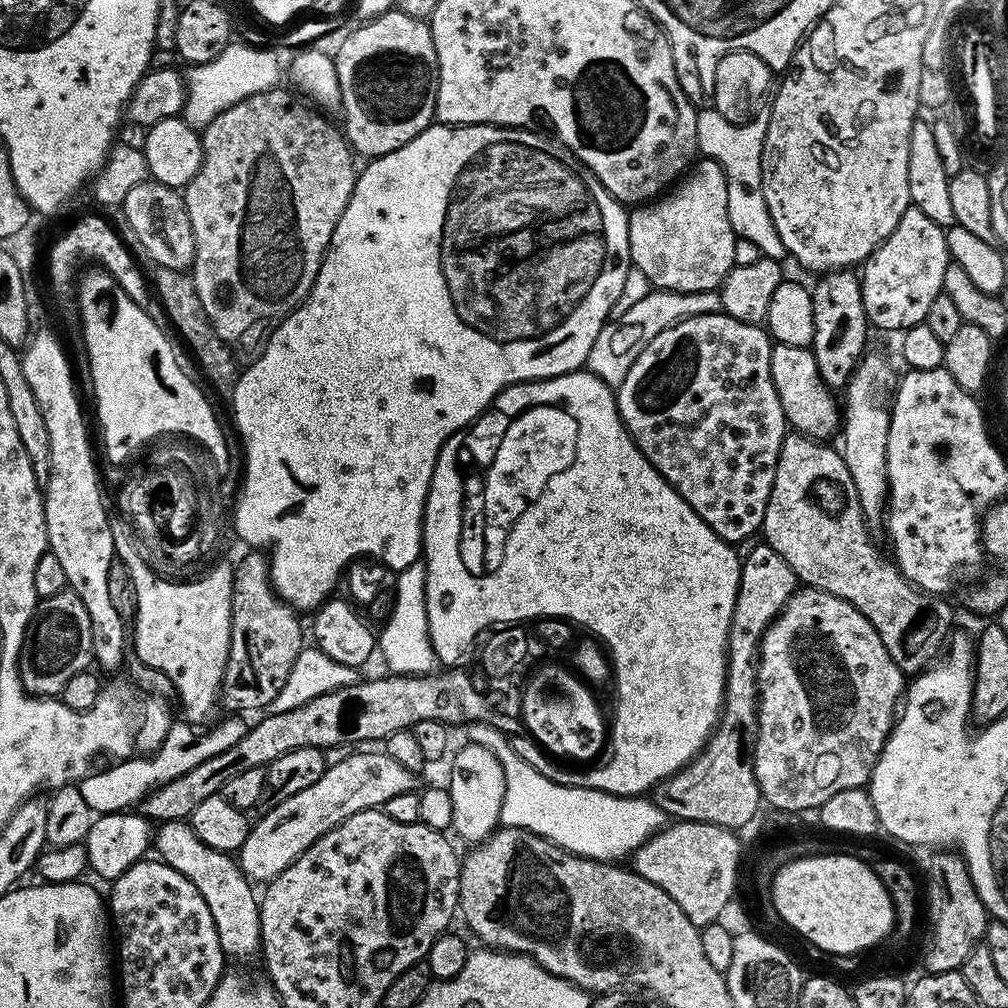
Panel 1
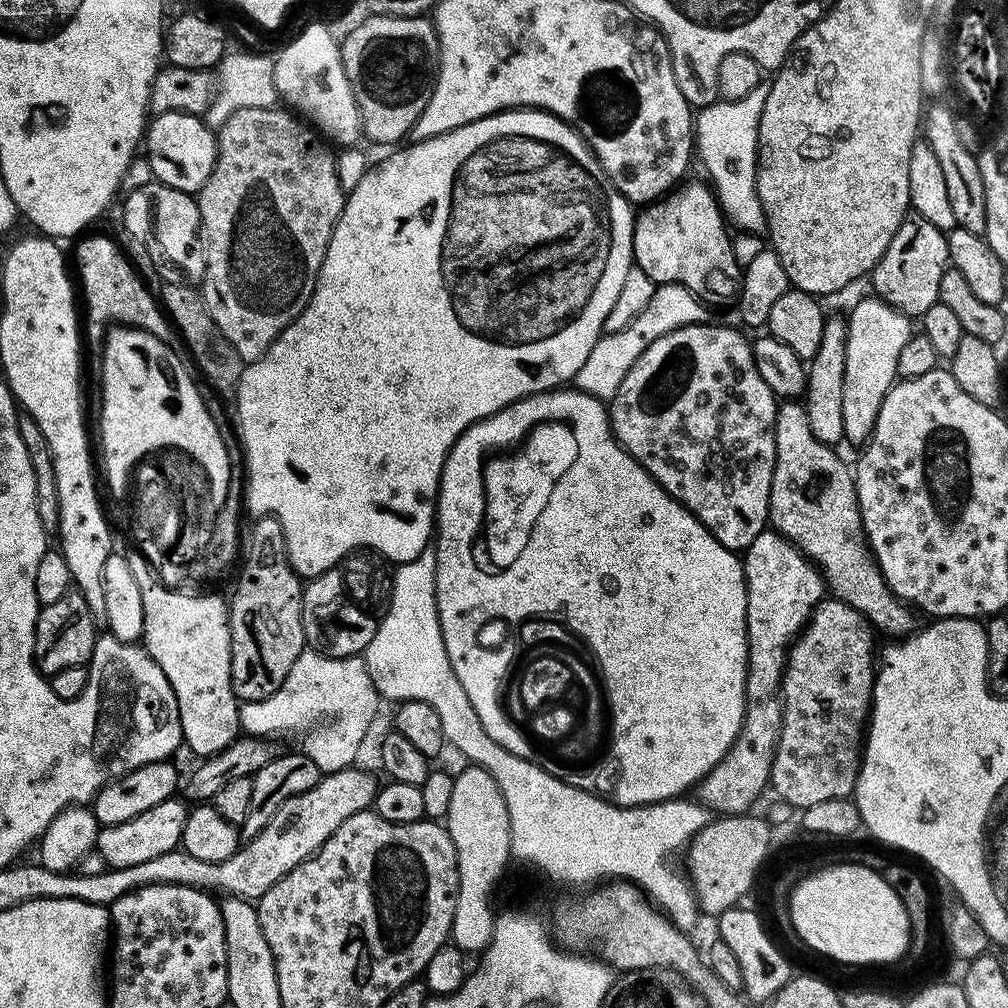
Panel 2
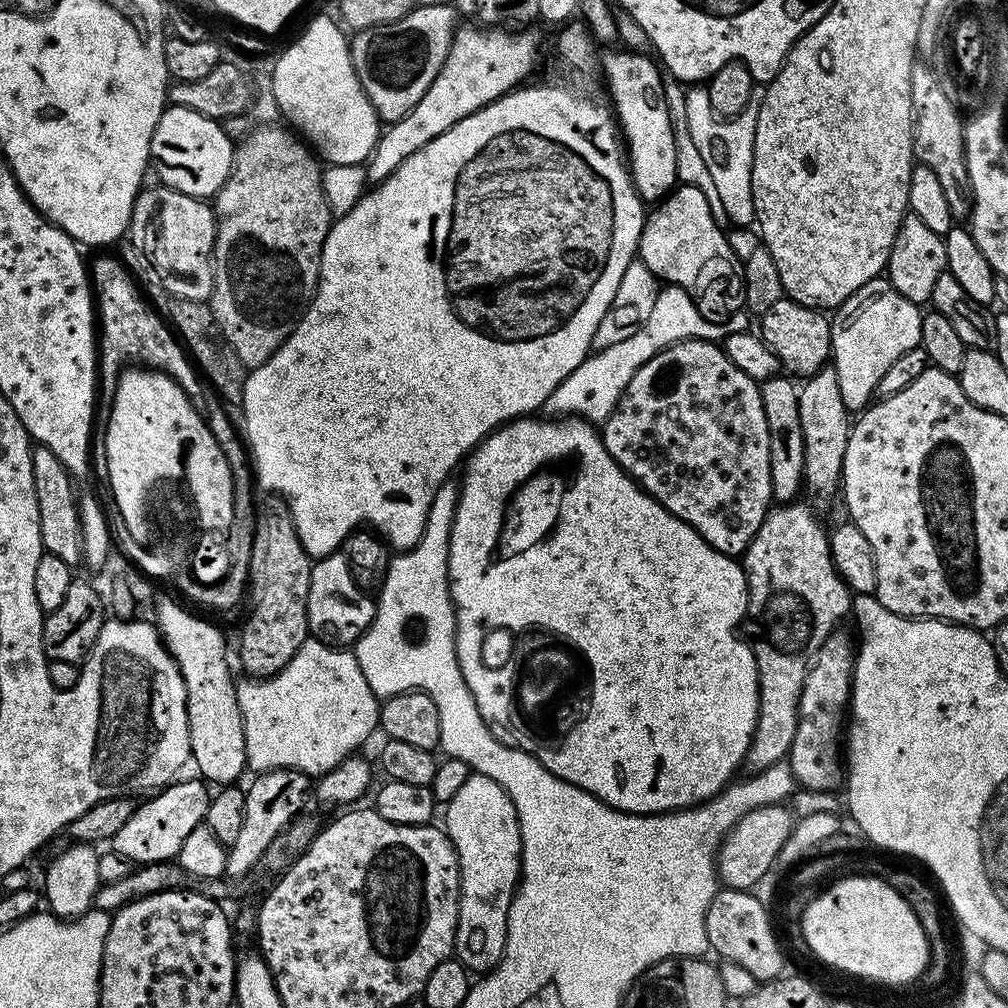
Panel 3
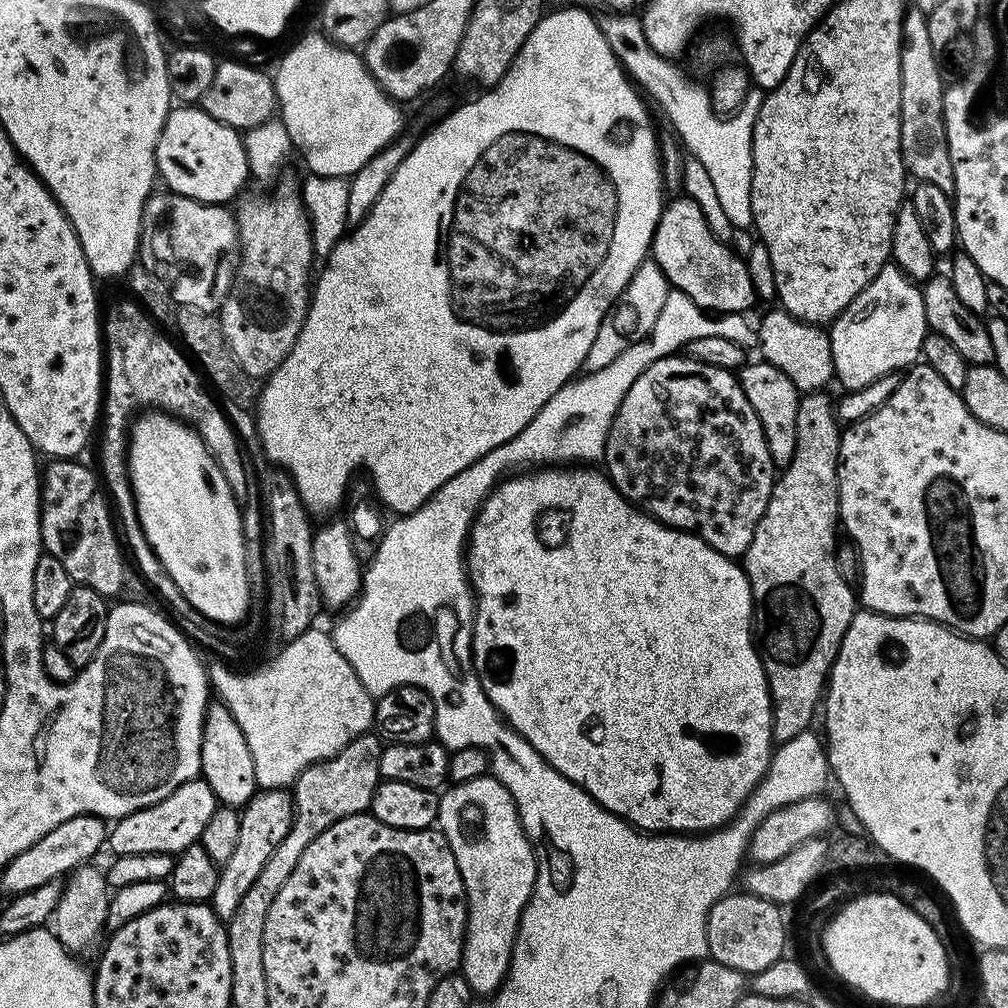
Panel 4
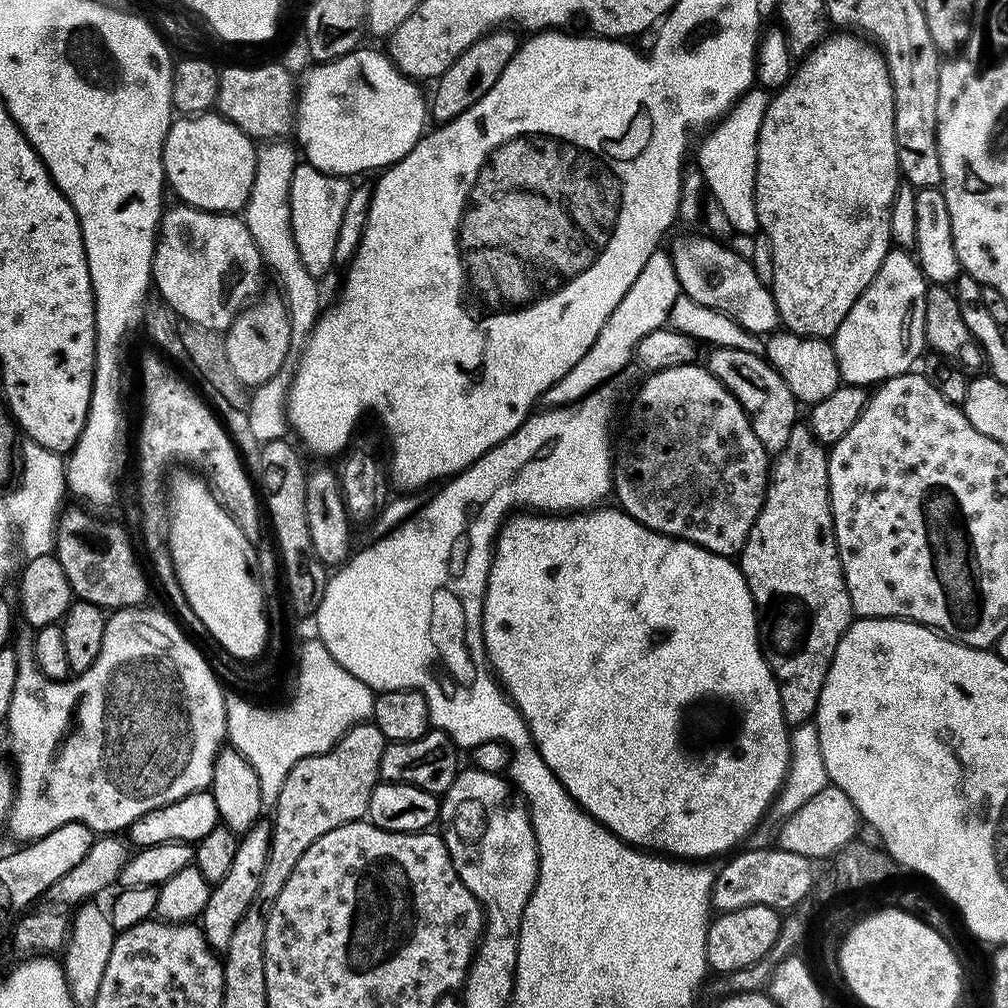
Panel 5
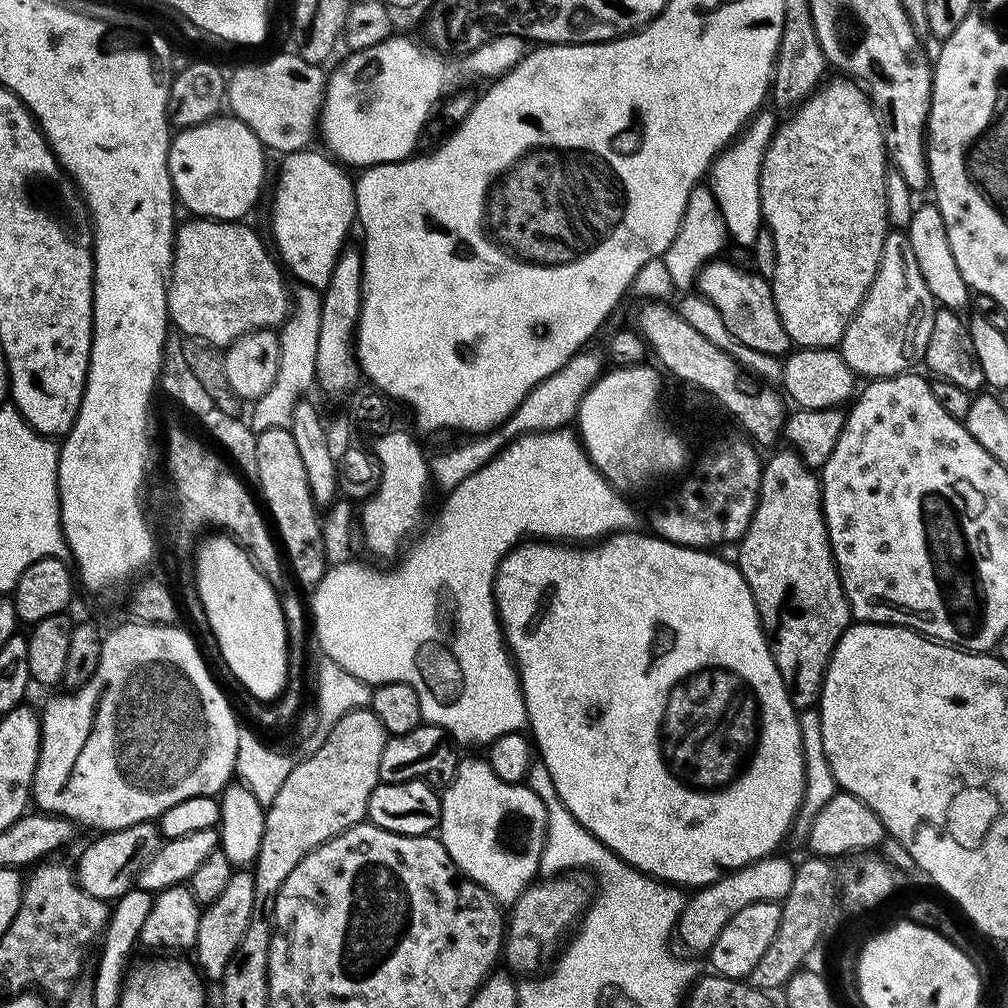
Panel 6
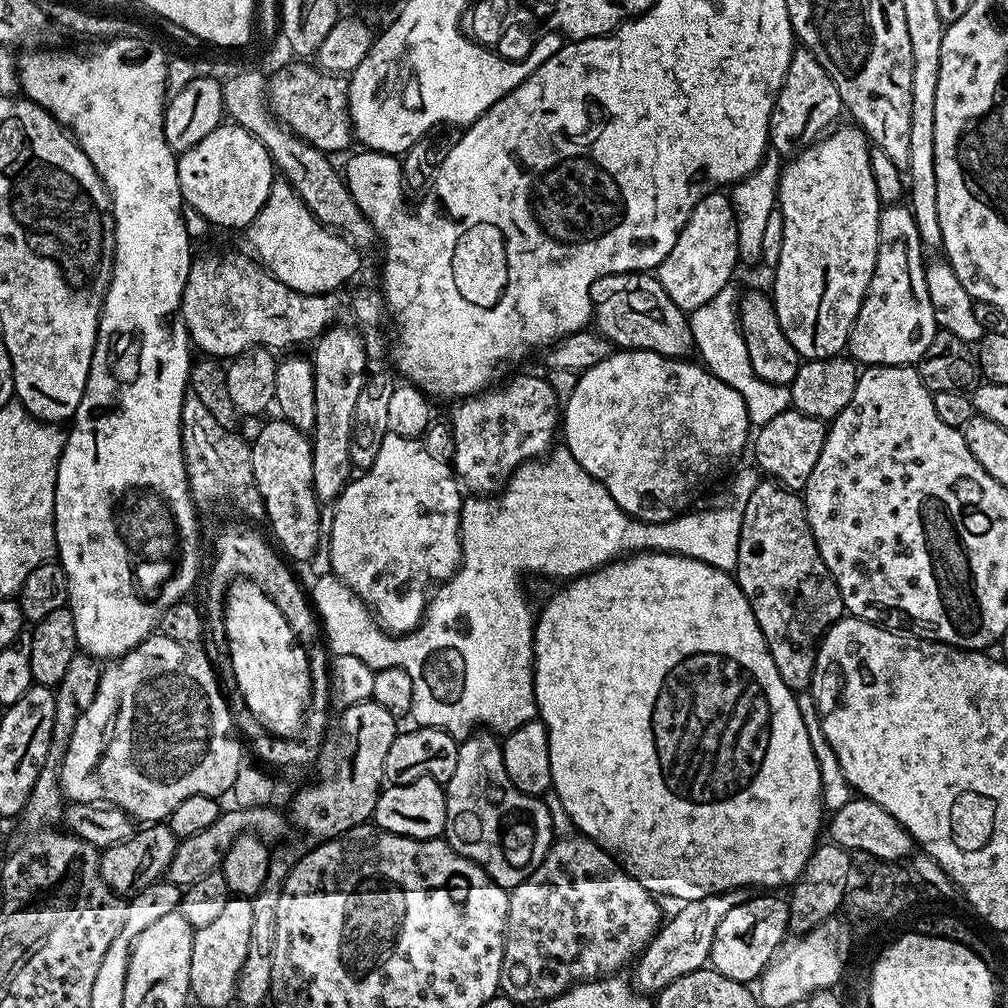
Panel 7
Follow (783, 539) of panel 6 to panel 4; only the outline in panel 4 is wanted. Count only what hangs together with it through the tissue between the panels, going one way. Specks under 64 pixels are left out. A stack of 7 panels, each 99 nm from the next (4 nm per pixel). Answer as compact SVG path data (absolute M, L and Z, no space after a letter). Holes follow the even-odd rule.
M827 391L806 392L800 397L798 406L798 427L794 429L794 454L788 465L776 477L776 485L772 488L770 502L754 530L754 538L750 546L744 551L742 567L748 575L748 581L752 587L752 610L754 613L754 643L760 654L760 661L764 667L764 673L768 679L768 693L772 699L772 739L777 745L790 742L790 738L798 738L798 734L809 731L813 727L812 719L817 719L818 709L822 704L822 697L826 691L828 674L832 671L832 663L840 649L842 638L850 626L853 616L858 611L858 596L850 585L844 581L840 568L836 565L836 528L838 532L838 517L840 515L840 499L838 498L838 478L836 467L838 466L838 450L840 449L840 434L842 425L836 419L836 409L833 397L828 397Z

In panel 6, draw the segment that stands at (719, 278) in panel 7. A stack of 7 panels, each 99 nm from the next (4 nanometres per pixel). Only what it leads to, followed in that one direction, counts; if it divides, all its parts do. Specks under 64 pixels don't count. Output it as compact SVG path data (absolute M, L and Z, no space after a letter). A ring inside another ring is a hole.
M701 182L694 190L690 190L690 198L686 202L686 210L682 214L682 222L678 226L678 234L670 242L670 246L664 252L663 260L666 262L666 270L670 270L670 282L673 289L691 289L696 283L696 277L700 275L700 269L709 260L717 259L729 243L726 222L722 218L722 210L718 210L718 202L714 202L714 194L707 183Z

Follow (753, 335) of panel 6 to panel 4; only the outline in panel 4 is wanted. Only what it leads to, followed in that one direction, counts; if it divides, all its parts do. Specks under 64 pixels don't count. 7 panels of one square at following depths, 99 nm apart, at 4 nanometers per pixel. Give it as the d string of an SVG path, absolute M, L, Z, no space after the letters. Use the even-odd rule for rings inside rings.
M677 195L665 203L658 226L652 235L651 259L662 266L662 274L666 274L669 285L675 291L689 296L705 312L747 313L747 308L758 300L752 289L747 263L723 239L720 241L712 233L699 202L684 195Z

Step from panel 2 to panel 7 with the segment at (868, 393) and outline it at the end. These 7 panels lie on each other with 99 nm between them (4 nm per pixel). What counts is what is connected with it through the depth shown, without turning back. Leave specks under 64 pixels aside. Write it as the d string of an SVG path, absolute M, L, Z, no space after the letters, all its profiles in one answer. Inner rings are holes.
M903 203L889 204L880 213L878 226L878 254L868 292L864 295L862 306L856 315L852 332L848 336L847 351L851 359L860 366L905 366L919 365L926 354L930 342L936 337L937 327L934 306L930 306L930 290L926 290L926 249L920 242L918 226L914 222L911 207Z

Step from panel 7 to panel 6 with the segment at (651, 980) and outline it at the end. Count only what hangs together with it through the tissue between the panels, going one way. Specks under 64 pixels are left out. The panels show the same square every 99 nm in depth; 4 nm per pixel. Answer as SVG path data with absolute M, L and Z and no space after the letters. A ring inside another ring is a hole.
M773 854L767 860L735 868L705 888L695 889L687 897L680 920L676 923L675 939L680 939L681 946L688 952L711 953L718 934L722 934L722 926L726 926L726 922L730 922L738 910L754 902L784 901L786 894L790 894L790 886L794 886L796 869L793 861L783 860L782 857L783 855Z

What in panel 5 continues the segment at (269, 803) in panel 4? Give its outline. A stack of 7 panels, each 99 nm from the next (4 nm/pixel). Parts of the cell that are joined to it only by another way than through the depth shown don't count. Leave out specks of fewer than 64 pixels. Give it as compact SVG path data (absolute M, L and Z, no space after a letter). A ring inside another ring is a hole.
M261 818L249 832L243 833L238 842L238 850L234 853L234 863L222 882L214 885L210 894L210 902L206 902L206 910L198 921L204 929L206 942L214 949L222 950L230 946L230 938L237 928L238 922L246 914L250 902L256 900L258 886L262 886L262 874L266 874L266 862L270 858L270 842L272 841L272 826L267 819Z

